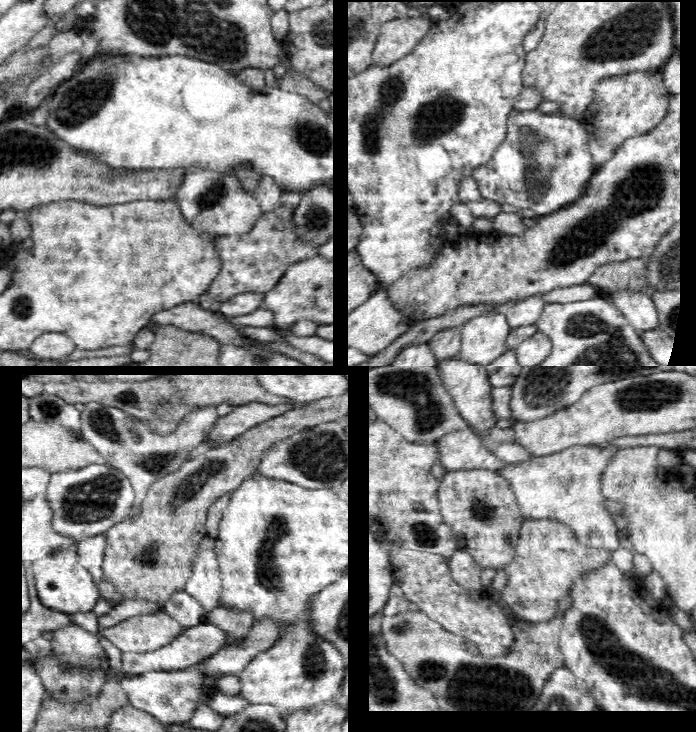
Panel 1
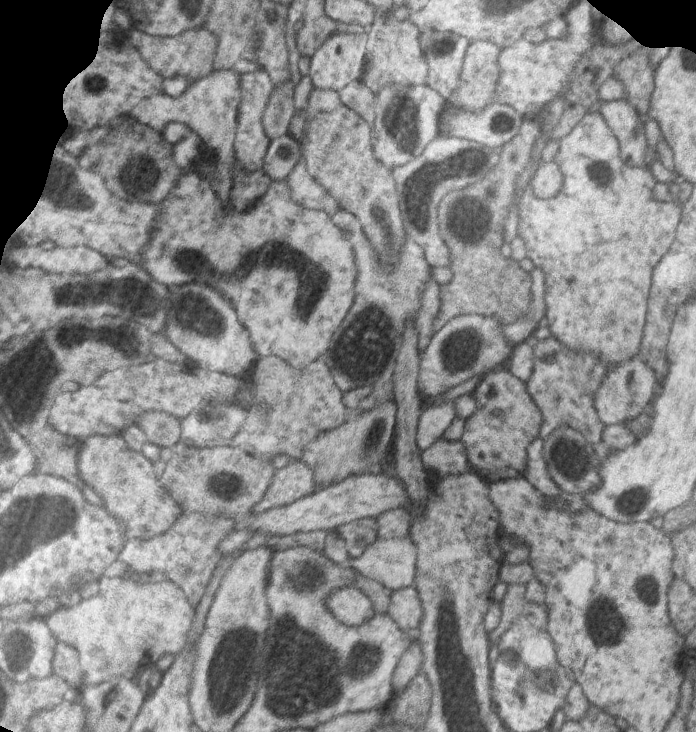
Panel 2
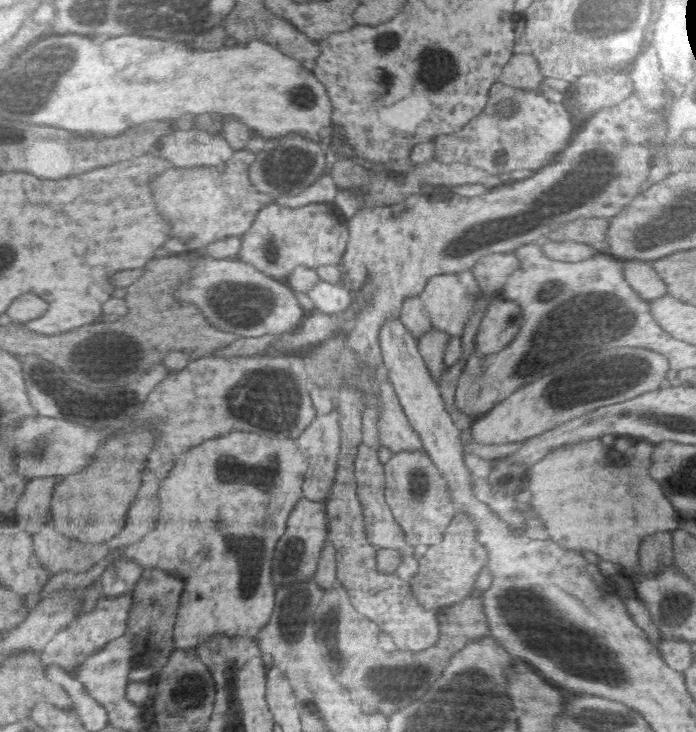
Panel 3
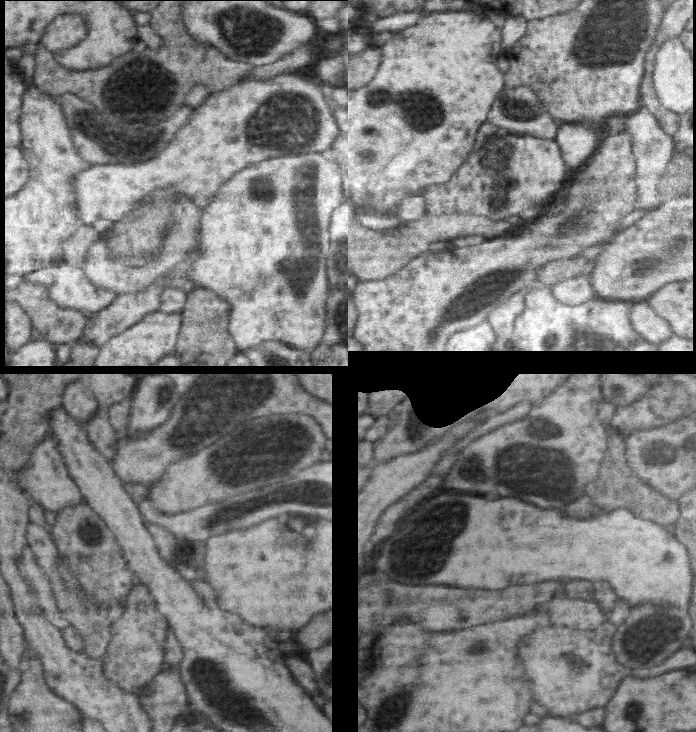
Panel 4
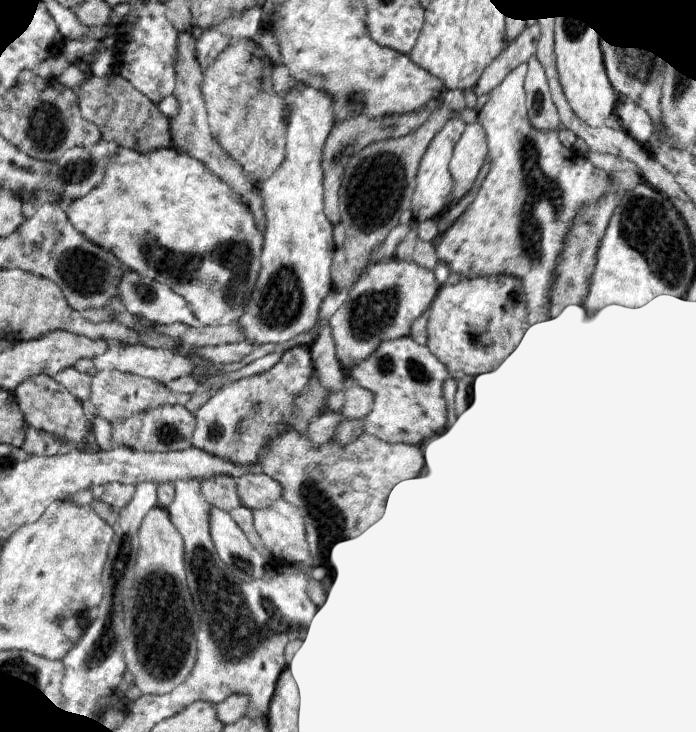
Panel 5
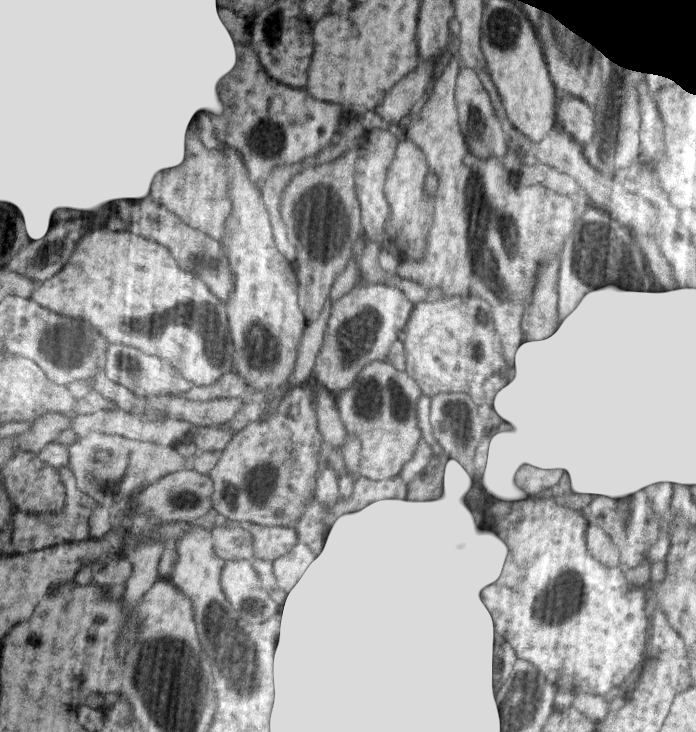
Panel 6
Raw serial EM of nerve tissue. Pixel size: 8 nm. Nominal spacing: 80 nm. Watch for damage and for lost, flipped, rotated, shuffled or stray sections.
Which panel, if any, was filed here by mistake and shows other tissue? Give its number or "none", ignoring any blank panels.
none

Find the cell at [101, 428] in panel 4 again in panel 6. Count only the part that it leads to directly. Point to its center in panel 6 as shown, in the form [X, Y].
[231, 542]

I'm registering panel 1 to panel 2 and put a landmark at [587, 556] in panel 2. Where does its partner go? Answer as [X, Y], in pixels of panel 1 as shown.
[397, 158]

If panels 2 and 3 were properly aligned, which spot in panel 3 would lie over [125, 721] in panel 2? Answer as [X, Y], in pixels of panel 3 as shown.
[679, 453]

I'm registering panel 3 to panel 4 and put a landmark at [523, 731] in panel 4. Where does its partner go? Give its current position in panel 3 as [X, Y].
[145, 267]

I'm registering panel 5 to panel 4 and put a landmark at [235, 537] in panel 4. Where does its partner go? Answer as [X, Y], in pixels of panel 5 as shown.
[99, 557]

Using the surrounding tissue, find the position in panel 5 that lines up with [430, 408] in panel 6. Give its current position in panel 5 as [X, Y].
[455, 386]

